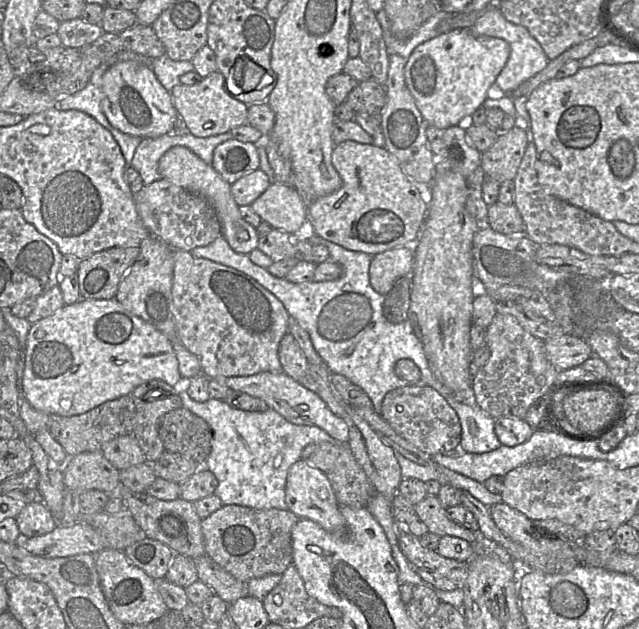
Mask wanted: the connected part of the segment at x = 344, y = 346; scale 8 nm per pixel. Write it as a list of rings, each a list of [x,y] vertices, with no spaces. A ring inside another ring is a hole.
[[[315,234],[306,240],[312,246],[324,245],[328,248],[328,260],[338,263],[343,269],[338,279],[293,283],[275,277],[267,269],[254,264],[248,255],[235,252],[223,236],[207,246],[192,249],[190,253],[196,258],[208,259],[239,270],[271,292],[284,305],[289,316],[308,332],[313,347],[329,371],[345,376],[362,388],[379,415],[385,395],[396,388],[408,386],[408,381],[395,375],[395,363],[401,358],[411,359],[421,372],[421,380],[417,385],[435,389],[458,415],[462,428],[460,449],[466,453],[481,454],[499,448],[501,442],[494,430],[495,419],[475,403],[475,396],[474,401],[458,401],[454,393],[437,380],[410,321],[407,319],[393,324],[384,317],[383,303],[386,295],[375,291],[369,279],[372,256],[362,251],[348,250]]]

